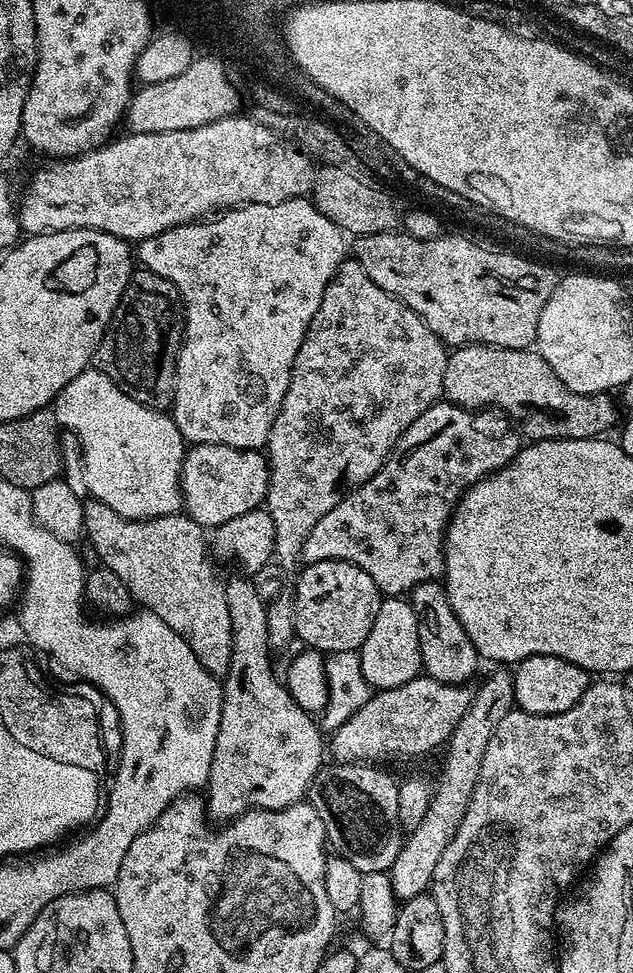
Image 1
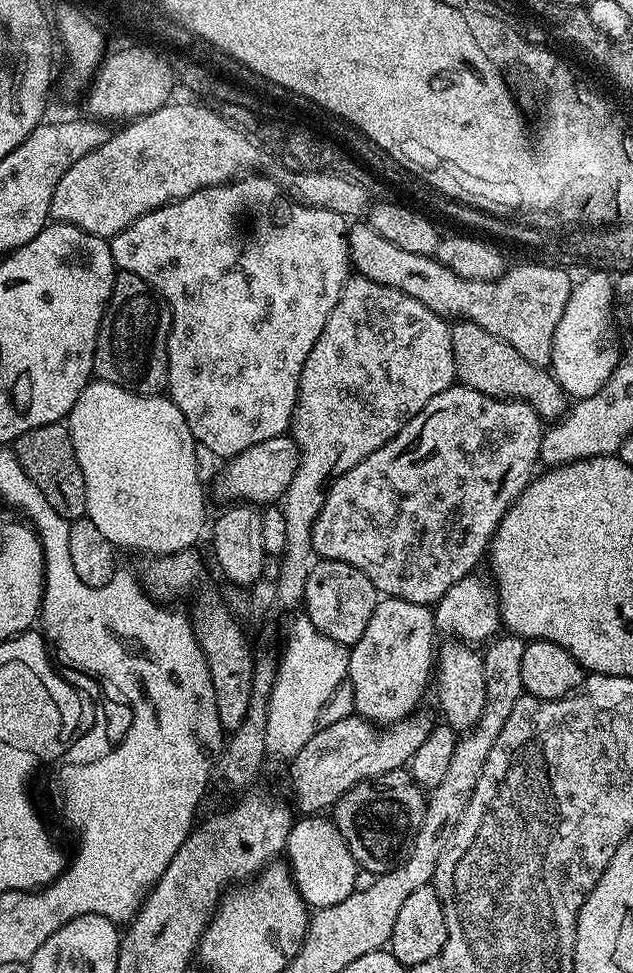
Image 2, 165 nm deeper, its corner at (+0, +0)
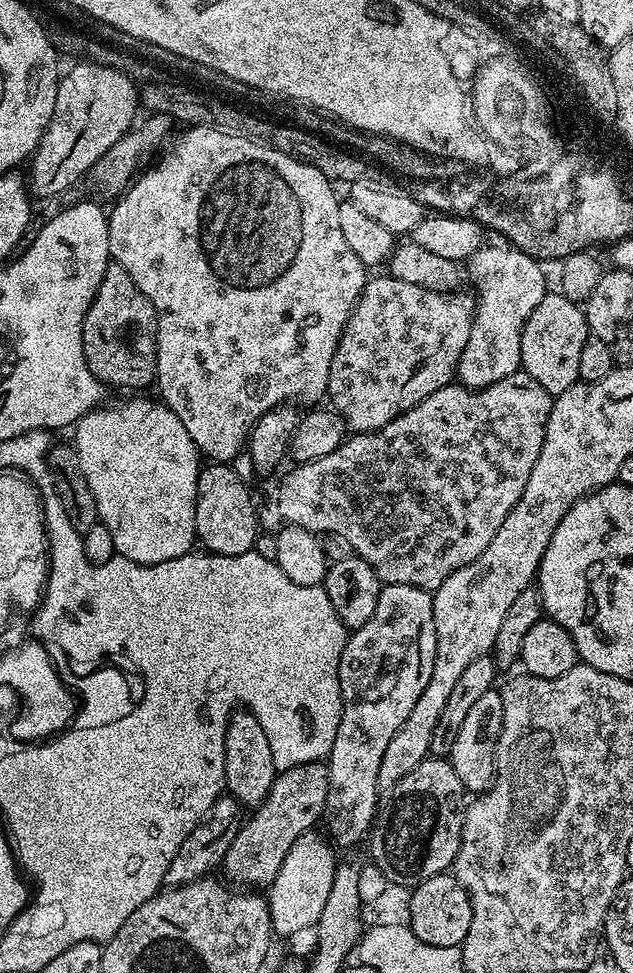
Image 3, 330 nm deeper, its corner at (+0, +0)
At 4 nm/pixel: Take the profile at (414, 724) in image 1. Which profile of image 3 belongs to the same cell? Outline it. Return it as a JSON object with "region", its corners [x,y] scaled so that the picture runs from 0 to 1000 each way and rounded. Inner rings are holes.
{"region":[[[510,784],[472,785],[447,790],[427,808],[423,819],[393,838],[398,839],[393,843],[390,840],[374,850],[370,865],[363,865],[363,874],[357,874],[354,879],[351,896],[381,904],[385,908],[381,910],[404,915],[422,914],[439,894],[445,893],[445,886],[464,865],[480,855],[494,854],[499,846],[507,846],[517,815],[518,795]]]}

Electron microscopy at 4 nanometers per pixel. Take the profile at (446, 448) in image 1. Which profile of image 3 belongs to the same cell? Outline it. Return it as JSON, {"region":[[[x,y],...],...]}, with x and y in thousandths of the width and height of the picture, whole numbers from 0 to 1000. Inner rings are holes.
{"region":[[[826,380],[806,384],[787,393],[757,401],[733,398],[725,393],[705,396],[698,401],[686,401],[679,409],[660,413],[648,421],[641,421],[629,430],[622,430],[610,438],[603,438],[594,444],[572,444],[556,446],[543,455],[528,462],[528,467],[515,467],[515,471],[491,473],[482,477],[469,476],[442,493],[436,502],[436,522],[442,525],[444,535],[477,541],[477,545],[490,545],[507,552],[532,551],[551,559],[561,570],[570,571],[594,588],[602,601],[633,600],[635,602],[660,602],[686,606],[717,590],[717,586],[730,586],[742,578],[749,578],[780,557],[780,549],[787,549],[787,541],[793,541],[799,528],[812,524],[812,516],[825,512],[825,504],[831,504],[831,494],[837,492],[837,483],[844,483],[844,475],[850,475],[850,466],[856,464],[856,450],[863,450],[863,434],[869,430],[872,412],[875,408],[837,384]]]}

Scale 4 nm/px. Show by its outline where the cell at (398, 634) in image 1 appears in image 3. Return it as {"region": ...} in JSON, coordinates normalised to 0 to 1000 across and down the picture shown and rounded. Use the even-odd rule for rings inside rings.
{"region":[[[633,600],[605,601],[597,610],[597,623],[578,643],[561,646],[551,653],[540,672],[534,675],[534,743],[524,774],[515,778],[518,815],[509,840],[518,846],[517,858],[532,873],[556,872],[588,854],[597,838],[594,825],[603,811],[597,804],[597,790],[603,788],[603,775],[616,767],[616,758],[629,754],[629,746],[641,742],[648,730],[660,723],[689,679],[689,649],[686,647],[686,623],[682,608],[660,602]]]}

